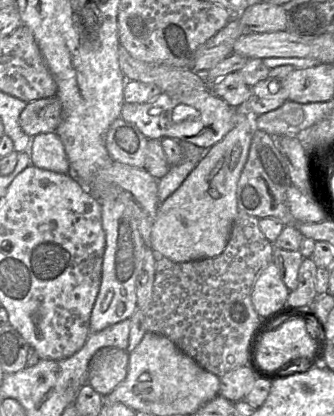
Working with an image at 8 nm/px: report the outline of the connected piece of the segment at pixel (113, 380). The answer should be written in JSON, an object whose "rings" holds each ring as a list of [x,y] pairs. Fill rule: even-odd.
{"rings":[[[115,347],[98,350],[89,363],[88,384],[106,396],[111,393],[127,376],[129,353]]]}

